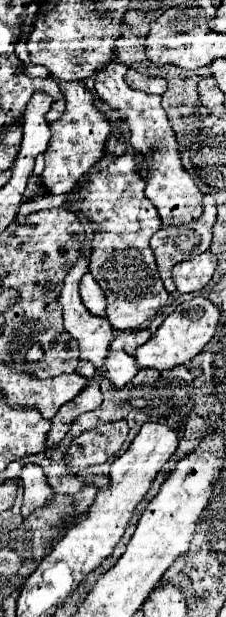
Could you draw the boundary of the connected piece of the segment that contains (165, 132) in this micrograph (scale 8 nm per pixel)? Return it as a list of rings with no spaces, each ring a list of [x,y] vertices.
[[[110,62],[96,74],[96,94],[102,102],[106,102],[112,110],[120,110],[130,128],[130,144],[140,154],[148,156],[148,174],[146,174],[146,198],[154,204],[160,214],[162,228],[166,226],[182,226],[202,216],[202,194],[194,184],[192,176],[182,168],[180,154],[176,148],[176,138],[166,118],[166,112],[160,104],[160,96],[150,96],[138,90],[132,90],[126,82],[122,72],[128,66],[122,62]]]

